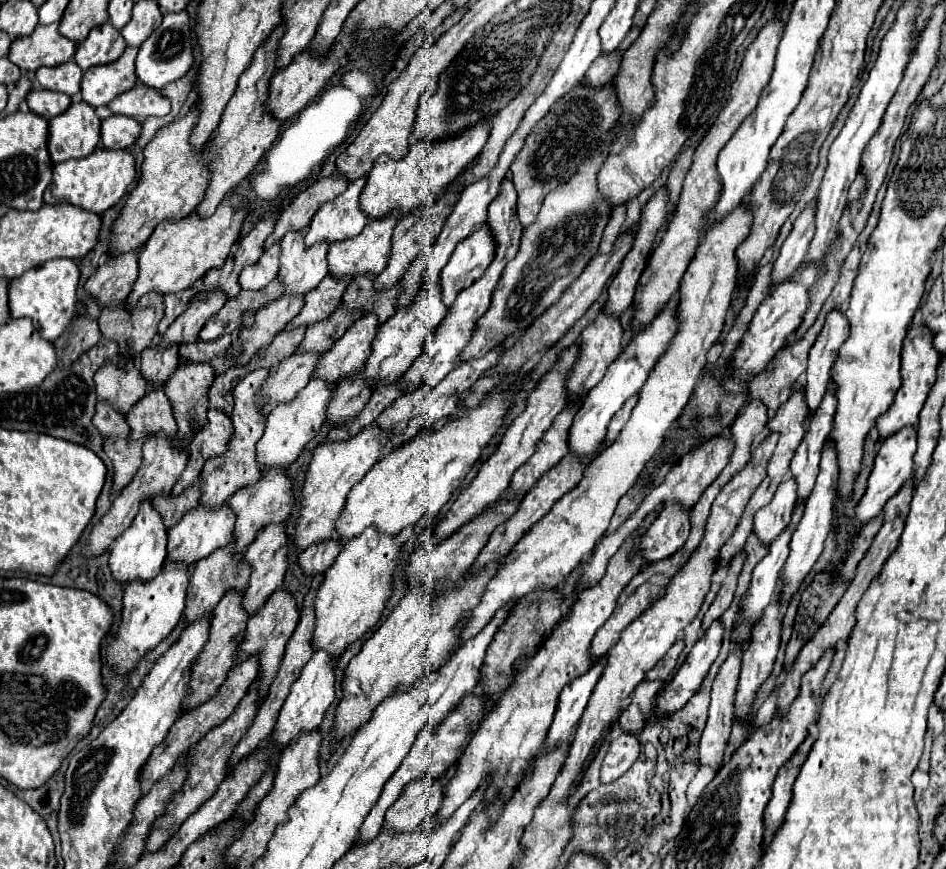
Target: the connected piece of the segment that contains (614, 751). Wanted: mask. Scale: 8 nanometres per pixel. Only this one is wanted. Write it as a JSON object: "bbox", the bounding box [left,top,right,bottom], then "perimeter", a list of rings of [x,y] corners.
{"bbox":[601,733,641,783],"perimeter":[[[629,733],[613,739],[601,765],[601,783],[613,783],[615,779],[619,779],[637,761],[639,749],[641,745],[637,737],[629,737]]]}

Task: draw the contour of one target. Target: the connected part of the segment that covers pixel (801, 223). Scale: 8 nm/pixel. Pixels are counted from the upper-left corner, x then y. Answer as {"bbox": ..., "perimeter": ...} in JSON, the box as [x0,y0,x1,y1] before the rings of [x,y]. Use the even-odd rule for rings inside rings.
{"bbox":[771,207,817,289],"perimeter":[[[807,207],[795,219],[793,229],[789,237],[785,239],[781,253],[773,265],[773,275],[771,275],[773,287],[771,289],[775,289],[775,285],[779,285],[781,281],[787,281],[793,275],[793,269],[797,269],[803,257],[807,255],[809,243],[815,237],[815,211],[817,207]]]}

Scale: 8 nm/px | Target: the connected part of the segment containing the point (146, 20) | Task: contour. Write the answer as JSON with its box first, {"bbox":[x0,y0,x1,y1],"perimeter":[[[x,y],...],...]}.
{"bbox":[121,1,163,47],"perimeter":[[[137,1],[133,7],[131,21],[121,29],[121,35],[125,37],[125,43],[131,47],[141,47],[147,37],[161,25],[163,13],[157,1]]]}

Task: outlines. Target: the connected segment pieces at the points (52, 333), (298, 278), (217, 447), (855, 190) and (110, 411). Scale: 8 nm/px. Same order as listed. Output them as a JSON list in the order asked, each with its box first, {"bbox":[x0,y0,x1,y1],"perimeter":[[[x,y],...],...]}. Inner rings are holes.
[{"bbox":[9,259,81,341],"perimeter":[[[53,259],[37,269],[25,271],[21,277],[11,281],[9,287],[9,309],[13,317],[29,317],[39,327],[41,337],[55,341],[65,333],[71,321],[77,319],[81,301],[77,299],[77,285],[81,273],[73,259]]]},{"bbox":[279,231,329,293],"perimeter":[[[289,231],[281,239],[281,265],[279,277],[285,281],[289,293],[307,293],[315,289],[327,275],[327,251],[329,241],[305,247],[305,231]]]},{"bbox":[179,409,233,491],"perimeter":[[[209,409],[207,411],[207,423],[203,425],[203,429],[197,433],[197,437],[193,437],[193,445],[189,445],[189,465],[185,467],[183,475],[179,477],[179,491],[185,489],[185,485],[189,481],[197,481],[203,463],[213,457],[215,453],[221,453],[221,449],[225,449],[225,441],[229,441],[229,437],[233,435],[233,425],[231,419],[227,417],[227,413],[219,411],[219,409]]]},{"bbox":[849,171,867,201],"perimeter":[[[859,171],[857,173],[857,179],[849,187],[849,201],[855,201],[855,199],[863,197],[865,191],[867,191],[867,177],[865,177],[863,171]]]},{"bbox":[93,401,129,437],"perimeter":[[[99,401],[97,403],[93,425],[105,437],[127,437],[129,435],[129,425],[125,421],[125,413],[121,413],[109,401]]]}]

